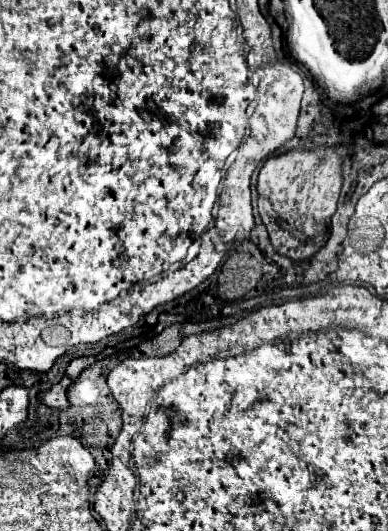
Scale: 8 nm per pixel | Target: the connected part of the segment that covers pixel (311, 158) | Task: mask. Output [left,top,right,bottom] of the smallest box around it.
[257,148,341,260]

